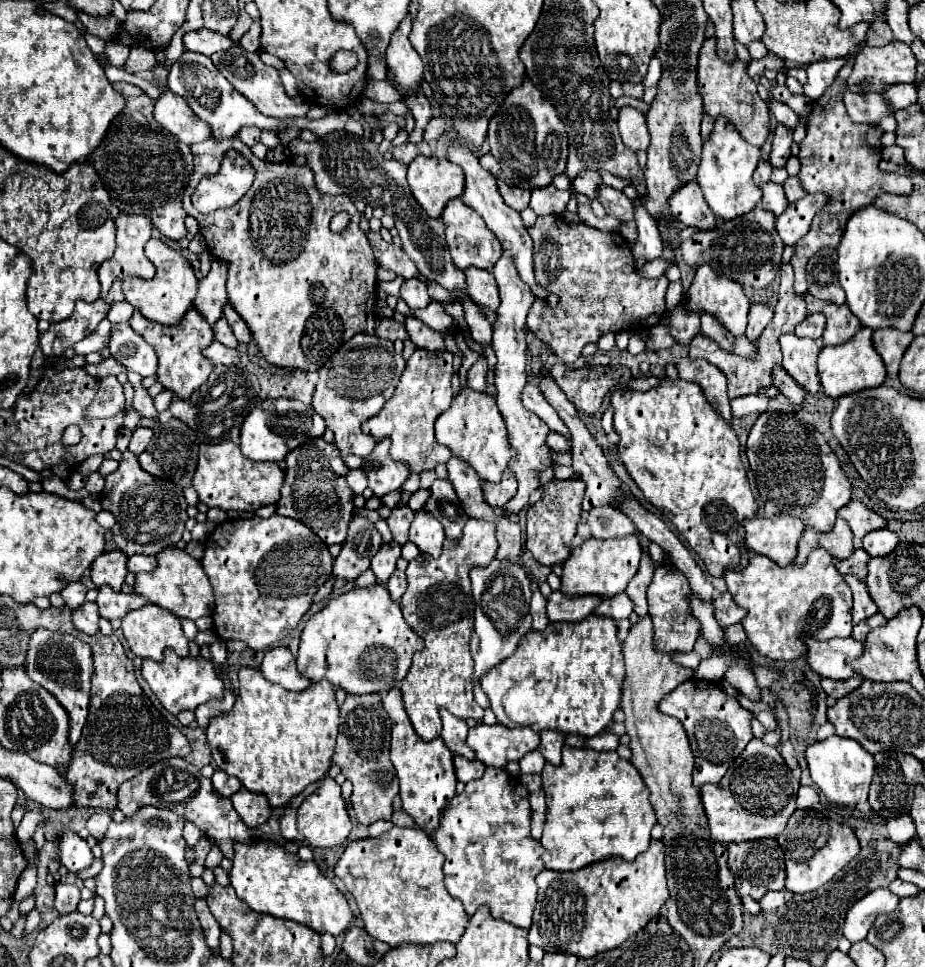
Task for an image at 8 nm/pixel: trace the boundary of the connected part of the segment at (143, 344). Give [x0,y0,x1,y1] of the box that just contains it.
[110,324,158,376]

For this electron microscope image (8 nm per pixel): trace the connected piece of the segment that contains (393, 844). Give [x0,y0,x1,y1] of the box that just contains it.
[334,826,468,946]

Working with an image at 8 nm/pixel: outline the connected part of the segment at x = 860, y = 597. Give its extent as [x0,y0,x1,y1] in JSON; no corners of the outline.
[844,574,878,624]

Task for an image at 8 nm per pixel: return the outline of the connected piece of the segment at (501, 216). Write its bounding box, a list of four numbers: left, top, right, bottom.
[448,142,558,308]

